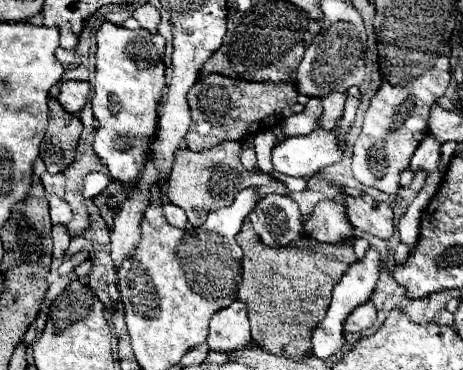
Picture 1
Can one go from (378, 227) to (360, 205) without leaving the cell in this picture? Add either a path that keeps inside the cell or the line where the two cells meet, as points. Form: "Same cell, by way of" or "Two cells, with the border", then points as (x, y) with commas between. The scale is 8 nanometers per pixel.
Same cell, by way of (369, 216)

